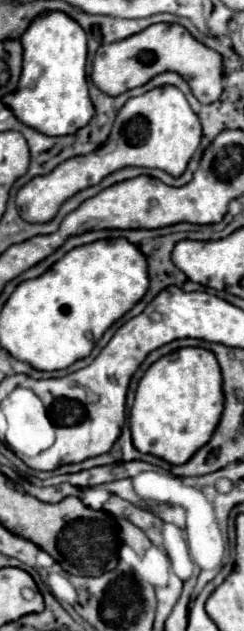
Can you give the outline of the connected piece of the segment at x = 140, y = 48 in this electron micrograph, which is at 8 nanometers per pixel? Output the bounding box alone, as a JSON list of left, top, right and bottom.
[91,24,223,104]

